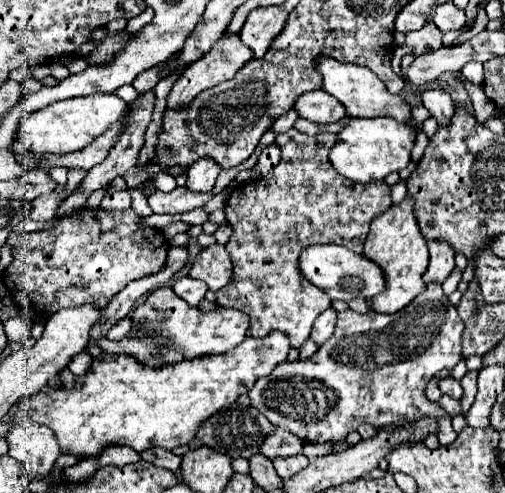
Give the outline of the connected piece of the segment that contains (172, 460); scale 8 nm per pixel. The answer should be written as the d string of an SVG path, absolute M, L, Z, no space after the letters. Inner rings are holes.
M159 447L149 449L149 451L143 451L141 457L143 457L145 461L149 461L149 463L153 463L153 465L157 465L157 467L165 467L165 469L169 469L169 471L173 471L173 473L177 473L177 471L179 471L179 465L181 465L181 457L173 455L173 453L167 451L167 449L159 449Z

